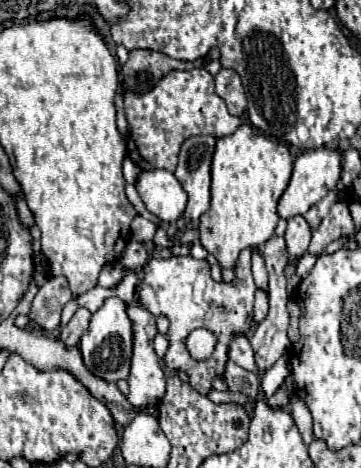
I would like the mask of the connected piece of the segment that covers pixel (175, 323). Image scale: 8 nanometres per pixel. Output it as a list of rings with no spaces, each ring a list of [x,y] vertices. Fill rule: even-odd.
[[[245,248],[239,254],[239,262],[235,268],[237,278],[231,284],[215,282],[211,278],[211,268],[207,260],[197,260],[193,256],[173,256],[167,260],[151,258],[143,268],[145,278],[141,282],[141,294],[137,298],[139,306],[149,310],[153,316],[165,316],[169,320],[169,330],[167,330],[169,348],[163,358],[165,366],[169,370],[187,372],[189,384],[201,394],[207,394],[211,390],[211,378],[215,374],[219,376],[223,374],[231,334],[235,332],[245,334],[249,330],[251,310],[253,310],[253,300],[257,290],[251,274],[251,254],[253,254],[253,248]],[[197,328],[207,328],[217,336],[217,344],[211,358],[201,362],[193,360],[185,348],[187,336]]]

